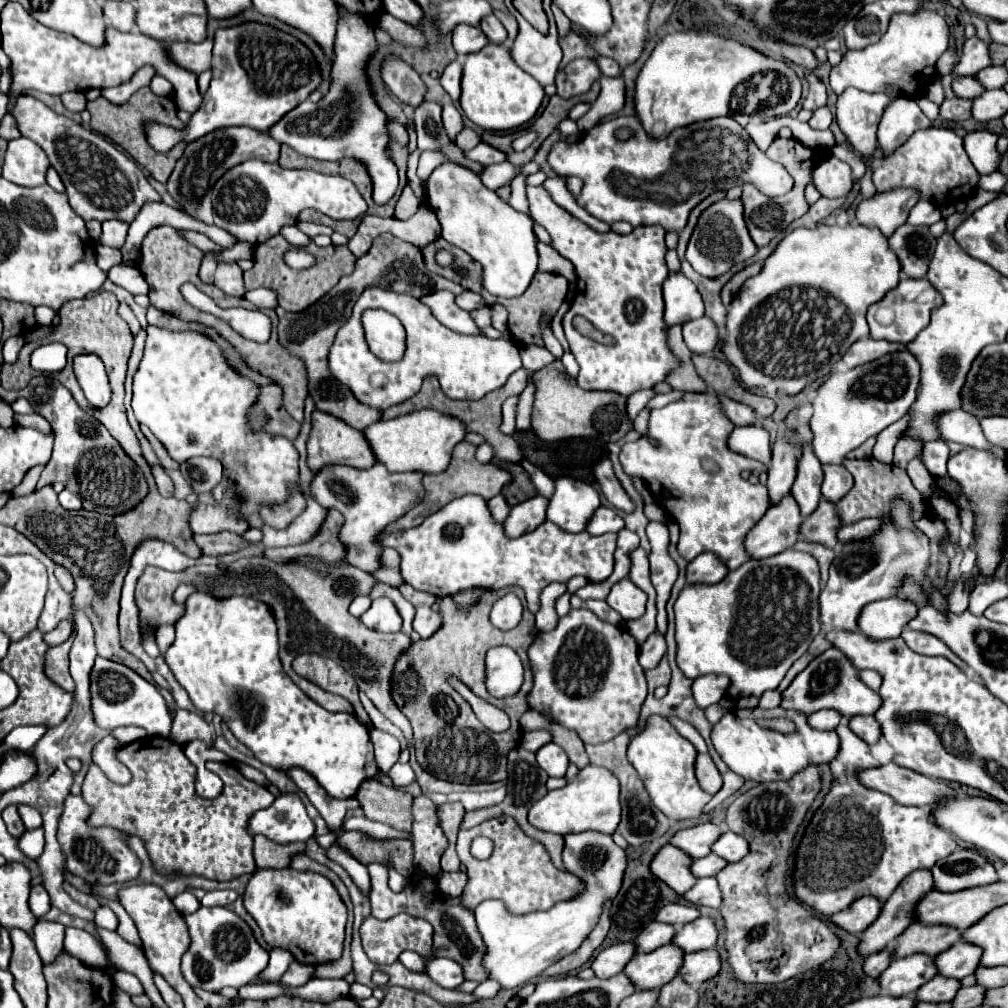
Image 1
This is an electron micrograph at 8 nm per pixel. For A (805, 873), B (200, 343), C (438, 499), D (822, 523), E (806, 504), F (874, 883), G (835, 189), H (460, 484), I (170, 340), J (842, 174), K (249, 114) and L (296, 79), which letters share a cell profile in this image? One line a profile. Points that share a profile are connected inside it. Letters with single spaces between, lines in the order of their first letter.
A F
B I
C H
D
E
G J
K L

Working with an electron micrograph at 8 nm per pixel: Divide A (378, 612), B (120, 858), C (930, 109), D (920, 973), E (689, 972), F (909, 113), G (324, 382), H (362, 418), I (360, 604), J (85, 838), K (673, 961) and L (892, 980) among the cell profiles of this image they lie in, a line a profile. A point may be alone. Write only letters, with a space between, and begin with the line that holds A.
A
B J
C
D L
E
F
G H
I
K

